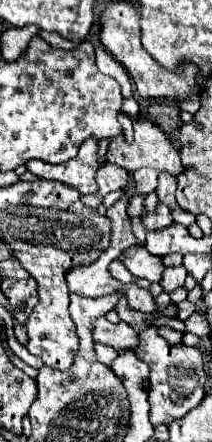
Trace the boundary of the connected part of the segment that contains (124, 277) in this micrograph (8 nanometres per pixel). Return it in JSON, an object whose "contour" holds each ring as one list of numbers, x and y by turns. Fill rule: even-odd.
{"contour":[[119,259,113,260,109,267,109,273,111,276,119,280,123,284,133,283,134,277,129,273,125,266,119,261]]}

